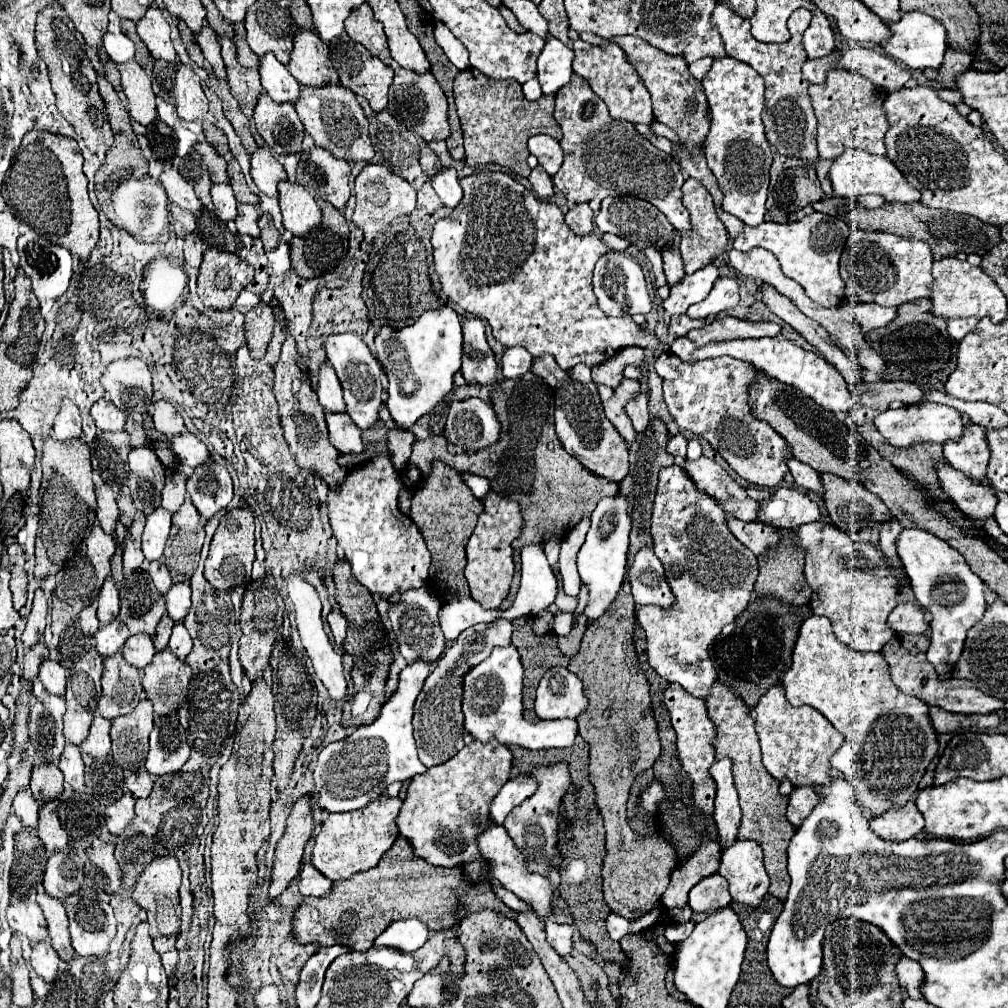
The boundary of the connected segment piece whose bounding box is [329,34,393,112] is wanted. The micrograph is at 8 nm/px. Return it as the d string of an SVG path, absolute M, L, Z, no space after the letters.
M343 34L341 38L329 44L329 60L333 62L333 66L337 66L341 86L353 90L357 96L363 96L375 112L381 112L387 108L387 90L393 82L393 70L387 64L371 56L365 48L361 48L361 44L351 40L347 34Z

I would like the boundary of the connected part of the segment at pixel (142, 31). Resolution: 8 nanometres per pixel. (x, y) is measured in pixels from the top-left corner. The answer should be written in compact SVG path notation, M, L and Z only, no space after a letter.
M151 6L147 14L137 22L137 34L155 60L175 62L177 54L169 38L169 24L157 6Z

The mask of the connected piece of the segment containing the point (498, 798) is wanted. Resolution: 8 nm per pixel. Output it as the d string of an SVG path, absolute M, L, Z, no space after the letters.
M529 772L523 776L517 776L515 780L509 780L491 800L491 818L497 824L503 824L511 808L521 804L525 798L529 798L536 789L537 782L529 778Z

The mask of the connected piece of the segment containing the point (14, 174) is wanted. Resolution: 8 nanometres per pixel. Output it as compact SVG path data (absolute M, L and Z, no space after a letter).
M37 130L27 132L3 184L7 204L31 228L49 236L53 244L67 248L79 262L89 258L99 240L99 218L87 194L87 176L83 174L83 156L77 140Z

